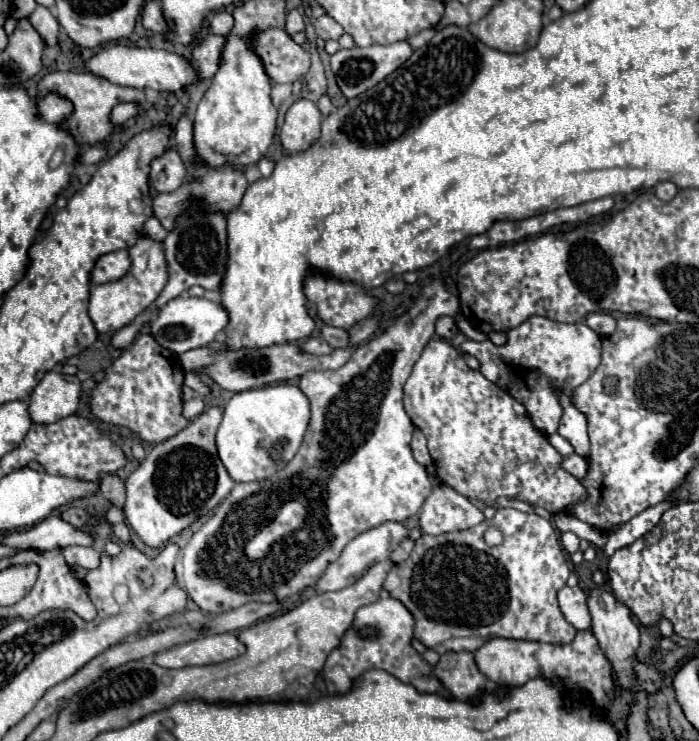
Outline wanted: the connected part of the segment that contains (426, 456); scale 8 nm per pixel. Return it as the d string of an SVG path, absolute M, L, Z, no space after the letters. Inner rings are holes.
M416 429L414 431L414 437L412 437L412 453L414 453L414 457L416 457L416 461L420 465L426 467L426 465L432 463L430 453L428 453L428 447L426 447L426 437L424 437L424 433L420 429Z

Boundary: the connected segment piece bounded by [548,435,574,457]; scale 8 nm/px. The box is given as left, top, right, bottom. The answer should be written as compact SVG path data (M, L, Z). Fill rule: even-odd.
M554 435L554 439L548 439L548 443L560 453L560 455L572 455L574 451L572 451L572 445L564 439L564 437L560 437L560 435Z

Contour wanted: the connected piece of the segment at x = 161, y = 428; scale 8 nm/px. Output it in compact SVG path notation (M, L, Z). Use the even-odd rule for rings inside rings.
M140 335L132 347L124 349L122 355L108 367L104 381L92 391L90 407L100 421L130 427L142 441L160 443L190 423L182 417L182 383L184 369L178 355L160 347L152 335Z

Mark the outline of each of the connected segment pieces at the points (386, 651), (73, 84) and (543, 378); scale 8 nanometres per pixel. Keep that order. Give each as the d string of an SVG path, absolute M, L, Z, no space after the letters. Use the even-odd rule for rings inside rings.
M392 597L378 599L376 603L360 607L356 611L354 623L342 637L344 645L340 641L340 645L328 655L324 663L322 675L324 675L328 693L332 695L346 693L352 687L354 679L368 669L384 669L386 673L394 675L402 683L412 683L422 693L442 693L440 683L436 683L436 679L428 675L428 671L432 671L432 665L428 665L410 645L412 627L414 627L412 613L398 599L392 599ZM342 649L344 649L344 655L342 655Z
M74 71L48 73L38 83L36 97L44 97L50 91L54 91L74 103L74 113L68 119L66 129L74 135L74 139L80 145L96 145L96 143L108 139L116 131L116 125L112 125L112 121L110 121L110 113L118 103L142 103L142 105L146 103L146 95L142 89L120 87L120 85L108 83L106 79L100 79L98 75L92 75L92 73L74 73Z
M532 315L520 327L508 331L506 345L496 347L492 341L464 341L460 345L460 353L474 355L480 361L480 373L516 399L522 399L534 427L542 435L552 435L556 433L562 415L554 387L560 387L566 395L572 395L574 387L584 383L588 375L596 371L600 363L600 343L600 335L586 323L558 323L548 317Z

